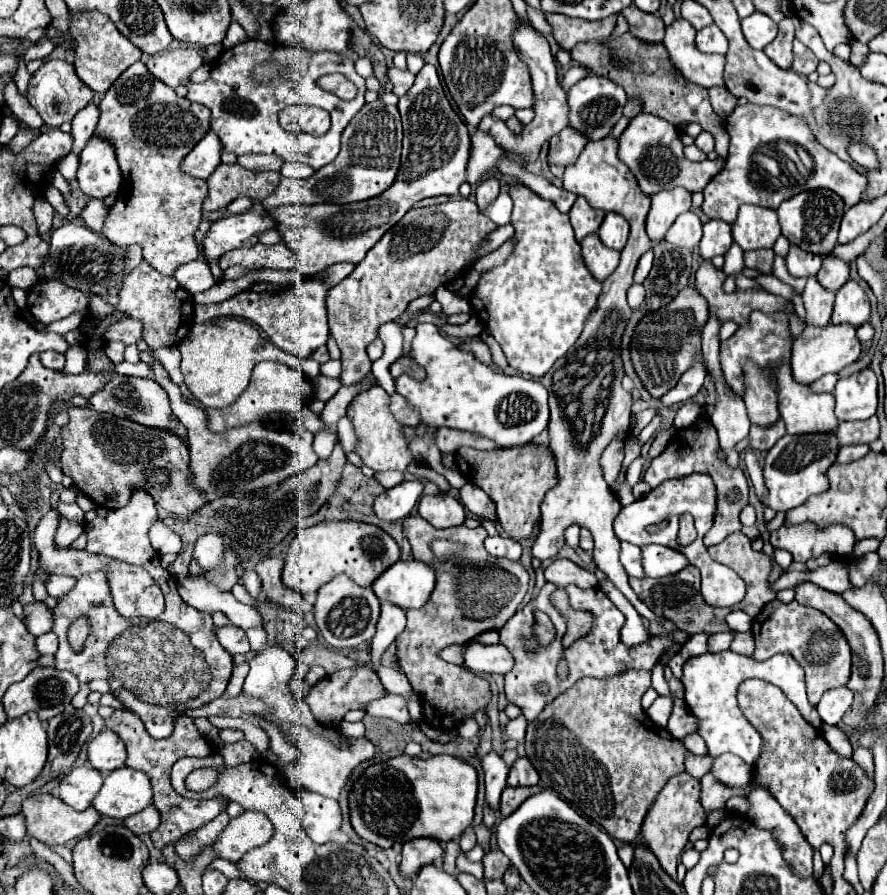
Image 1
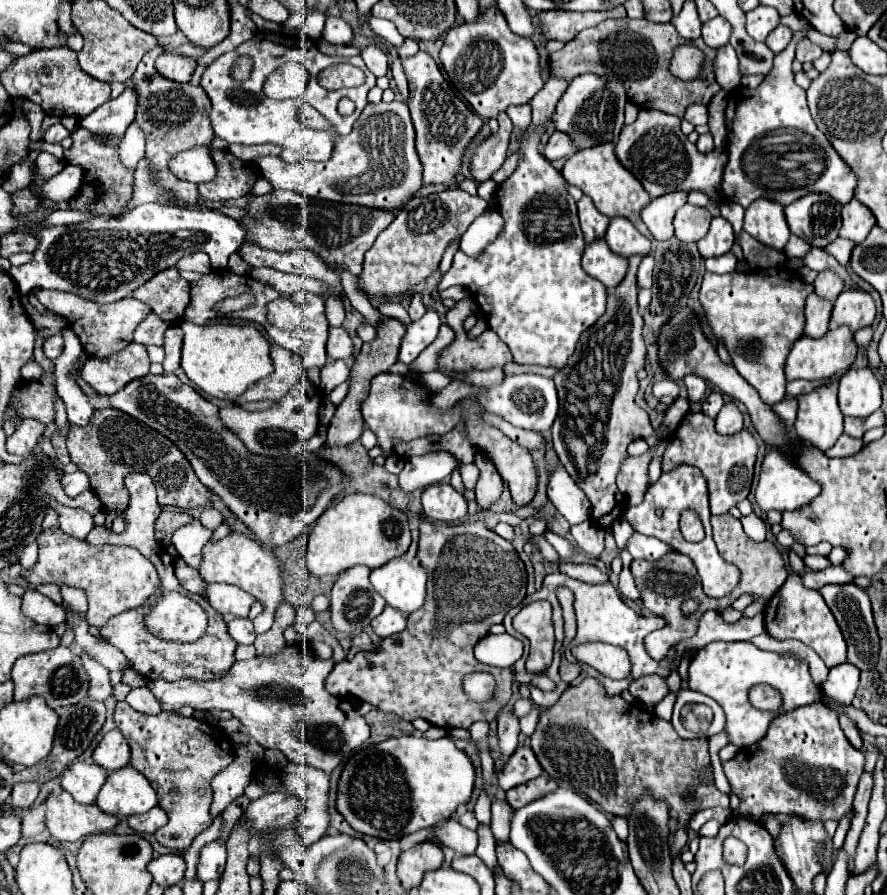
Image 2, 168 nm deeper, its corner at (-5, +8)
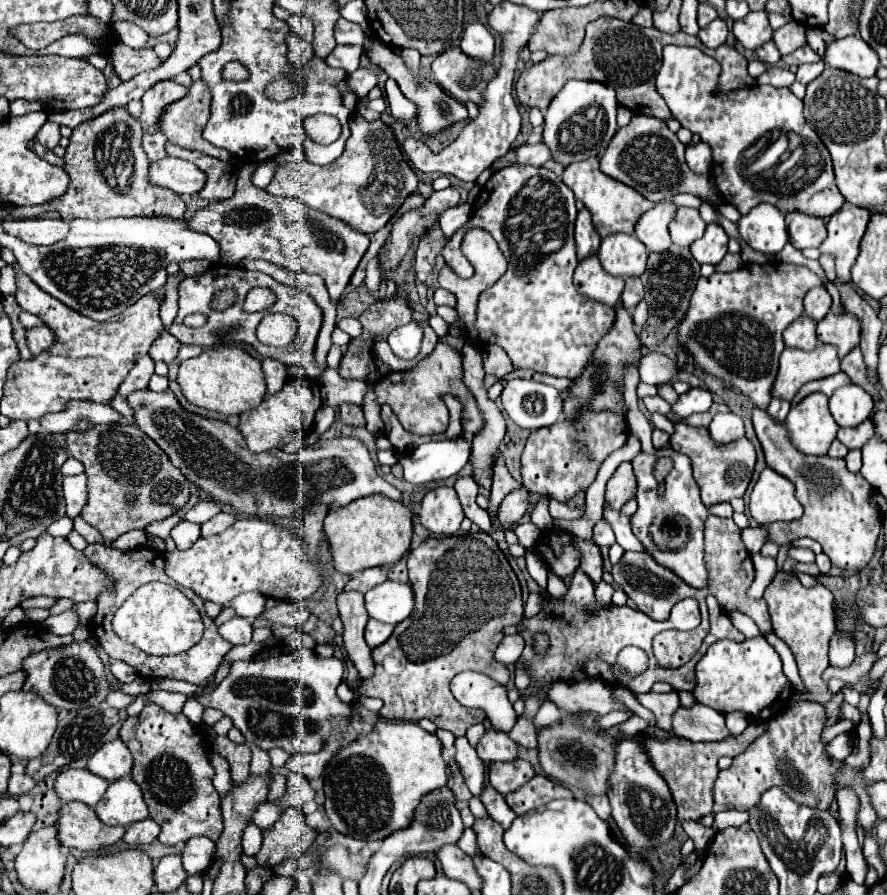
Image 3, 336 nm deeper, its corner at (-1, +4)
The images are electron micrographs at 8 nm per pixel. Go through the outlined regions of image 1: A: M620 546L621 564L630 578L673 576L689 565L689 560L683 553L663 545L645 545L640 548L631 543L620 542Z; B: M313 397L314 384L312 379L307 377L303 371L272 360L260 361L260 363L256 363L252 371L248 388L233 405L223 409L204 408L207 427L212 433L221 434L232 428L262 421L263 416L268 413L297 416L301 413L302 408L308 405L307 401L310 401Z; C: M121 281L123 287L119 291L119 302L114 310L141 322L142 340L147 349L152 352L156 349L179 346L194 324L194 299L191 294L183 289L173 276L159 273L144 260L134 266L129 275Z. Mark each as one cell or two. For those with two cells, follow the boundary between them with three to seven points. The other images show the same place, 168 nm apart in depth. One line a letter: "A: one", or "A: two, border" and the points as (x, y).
A: two, border (641, 548), (642, 568), (647, 575)
B: one
C: one

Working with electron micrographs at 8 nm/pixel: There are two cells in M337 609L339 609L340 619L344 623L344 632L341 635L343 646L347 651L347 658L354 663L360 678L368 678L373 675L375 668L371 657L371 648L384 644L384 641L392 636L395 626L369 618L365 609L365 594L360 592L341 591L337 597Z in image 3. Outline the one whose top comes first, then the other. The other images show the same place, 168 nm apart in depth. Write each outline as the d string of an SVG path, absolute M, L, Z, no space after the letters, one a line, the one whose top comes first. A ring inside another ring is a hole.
M341 591L337 597L337 609L344 623L341 635L347 658L354 663L360 678L368 678L373 675L375 666L371 648L365 640L365 628L369 620L365 609L365 594Z
M369 618L365 628L366 643L370 648L376 648L392 636L394 629L395 626L392 624L385 624L382 621Z

